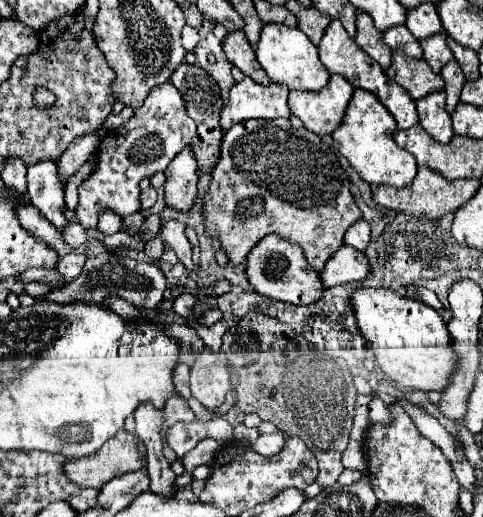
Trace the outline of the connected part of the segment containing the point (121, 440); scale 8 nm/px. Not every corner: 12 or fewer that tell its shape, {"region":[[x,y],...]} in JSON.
{"region":[[121,429],[97,453],[67,459],[65,477],[99,491],[143,467],[137,435]]}

